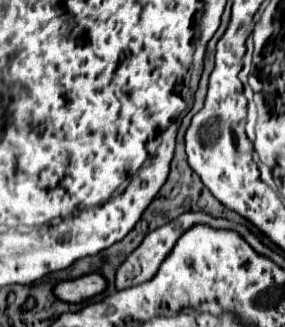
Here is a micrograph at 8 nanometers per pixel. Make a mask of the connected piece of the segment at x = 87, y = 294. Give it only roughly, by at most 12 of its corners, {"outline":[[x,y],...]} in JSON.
{"outline":[[101,274],[55,286],[65,302],[83,302],[107,288]]}

